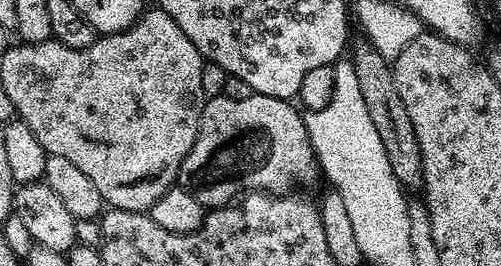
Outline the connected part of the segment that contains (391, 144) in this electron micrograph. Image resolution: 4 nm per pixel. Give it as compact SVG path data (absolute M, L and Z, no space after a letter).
M365 43L360 45L351 62L357 71L357 81L360 84L365 107L368 108L369 119L372 120L373 127L376 128L377 135L384 144L385 155L393 168L394 177L404 188L418 190L423 184L420 145L413 131L413 123L410 122L409 111L406 110L404 100L398 94L394 68L376 49Z

